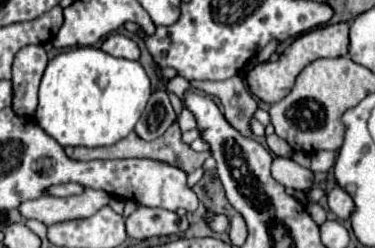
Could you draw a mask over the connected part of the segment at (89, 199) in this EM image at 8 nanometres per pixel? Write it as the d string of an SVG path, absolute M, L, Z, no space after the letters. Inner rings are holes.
M85 189L83 193L71 197L43 195L39 199L25 201L19 205L19 211L25 219L37 219L45 225L53 225L59 221L91 217L107 203L109 203L109 195L105 191Z

